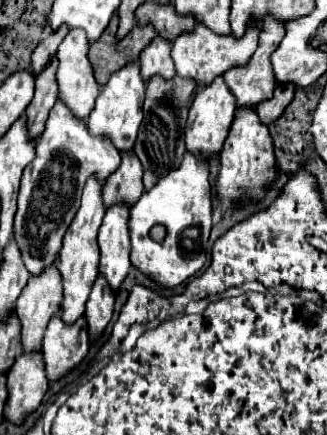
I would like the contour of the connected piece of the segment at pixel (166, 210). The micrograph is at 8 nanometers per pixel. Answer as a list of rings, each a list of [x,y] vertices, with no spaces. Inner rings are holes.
[[[185,152],[183,162],[179,168],[163,176],[149,192],[143,192],[143,196],[135,202],[131,208],[131,262],[141,272],[149,274],[153,280],[157,280],[161,286],[177,286],[185,282],[187,278],[195,276],[205,260],[207,260],[207,242],[211,232],[211,184],[209,184],[209,162],[203,158],[203,154],[197,152]],[[155,224],[163,224],[167,228],[165,240],[153,242],[149,240],[149,228]]]

